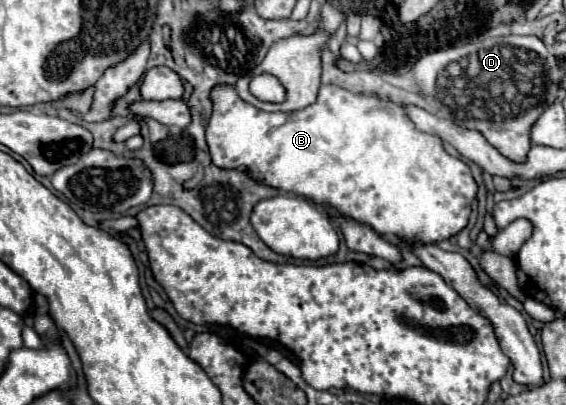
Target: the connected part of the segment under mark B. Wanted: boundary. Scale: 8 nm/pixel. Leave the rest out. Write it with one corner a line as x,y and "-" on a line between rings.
214,86
214,90
210,90
210,100
212,100
212,118
208,120
208,126
206,126
206,142
208,142
208,148
210,148
210,156
212,156
212,162
218,166
218,168
224,168
224,170
234,170
234,168
244,168
250,178
254,178
256,182
266,182
266,186
272,186
272,188
282,188
284,192
292,192
296,196
302,196
314,204
322,204
322,206
330,206
330,208
336,208
338,214
342,214
344,218
350,218
350,220
356,220
360,224
366,224
370,226
372,230
376,230
378,234
396,234
408,242
422,242
422,244
432,244
432,242
440,242
440,240
446,240
450,236
454,236
456,232
460,232
466,224
468,224
468,218
470,218
470,202
476,198
476,192
478,192
478,186
470,174
470,168
460,160
460,158
454,158
450,156
444,148
442,148
442,140
438,136
432,136
432,134
426,134
426,132
420,132
408,118
408,114
404,112
404,108
392,100
386,100
386,98
378,98
376,94
354,94
350,90
344,90
340,86
320,86
320,92
318,92
318,100
314,104
310,104
308,108
302,108
302,110
296,110
296,112
264,112
264,110
258,110
256,106
244,102
236,88
234,86

